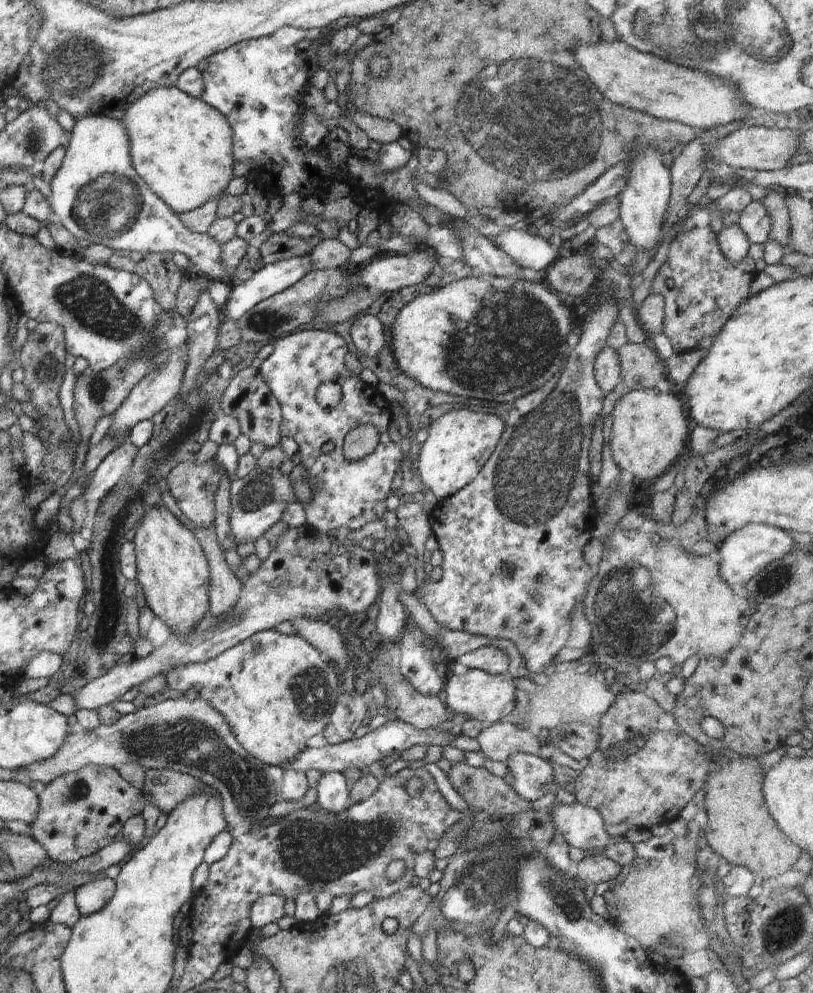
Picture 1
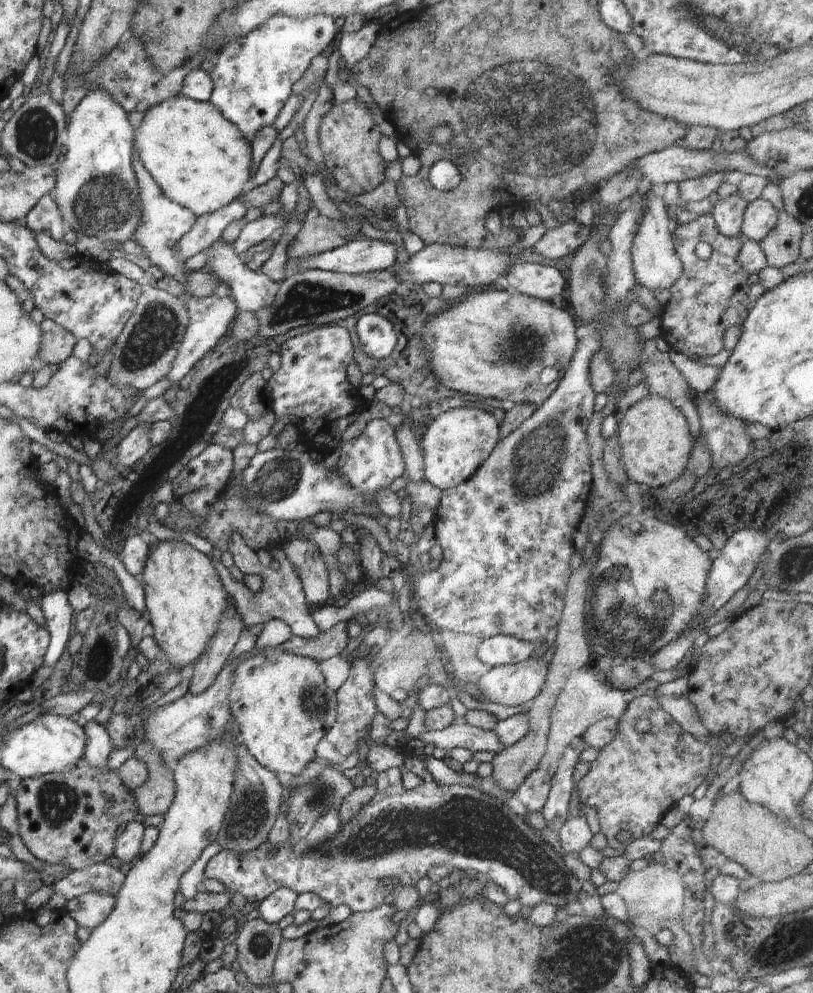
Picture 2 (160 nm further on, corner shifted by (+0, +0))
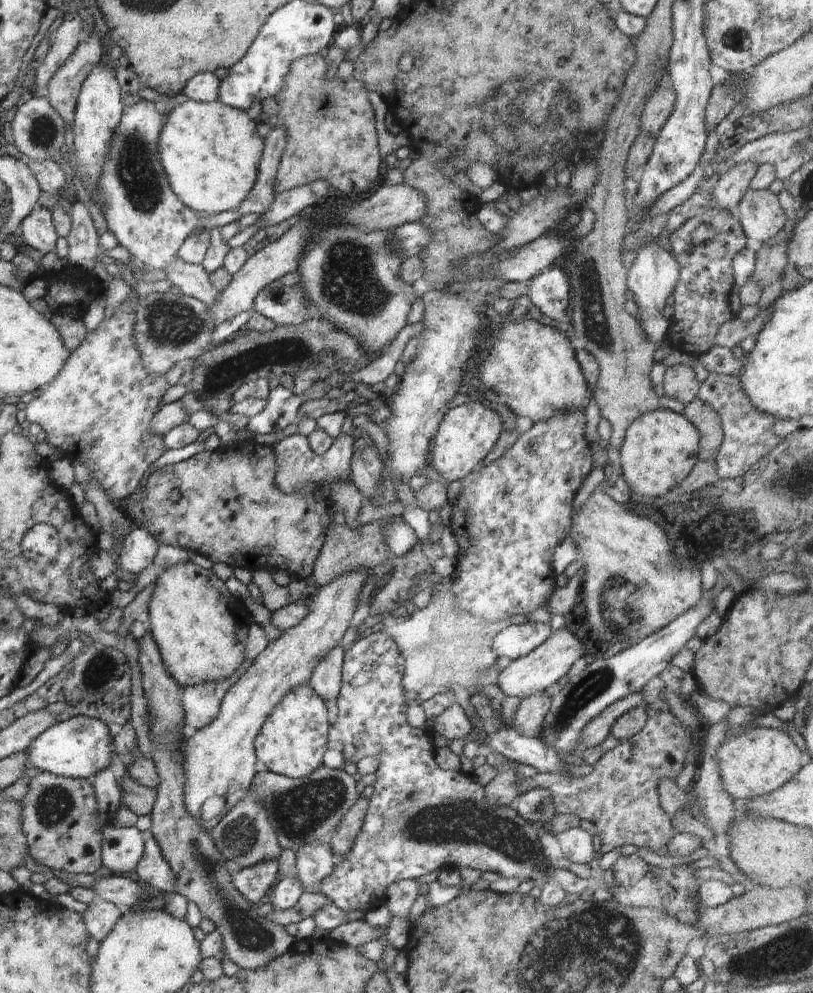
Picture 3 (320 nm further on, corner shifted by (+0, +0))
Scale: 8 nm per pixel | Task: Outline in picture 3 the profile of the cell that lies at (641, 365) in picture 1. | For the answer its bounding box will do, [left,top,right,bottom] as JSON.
[663,364,699,405]

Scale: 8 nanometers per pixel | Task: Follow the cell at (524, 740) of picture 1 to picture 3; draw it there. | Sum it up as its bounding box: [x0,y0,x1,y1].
[512,693,551,735]

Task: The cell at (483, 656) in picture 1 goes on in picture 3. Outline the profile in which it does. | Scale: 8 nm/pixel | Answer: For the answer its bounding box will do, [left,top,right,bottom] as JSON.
[493,621,550,660]

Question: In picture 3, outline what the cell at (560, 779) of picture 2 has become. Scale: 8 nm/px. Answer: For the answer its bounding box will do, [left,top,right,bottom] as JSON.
[573,690,645,754]

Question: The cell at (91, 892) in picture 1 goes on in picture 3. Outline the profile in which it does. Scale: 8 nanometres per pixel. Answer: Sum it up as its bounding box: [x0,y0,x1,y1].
[82,900,122,943]

